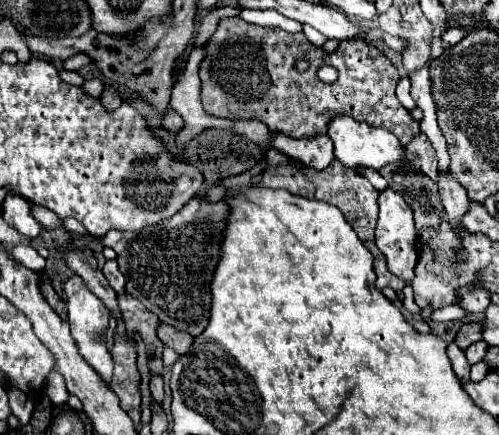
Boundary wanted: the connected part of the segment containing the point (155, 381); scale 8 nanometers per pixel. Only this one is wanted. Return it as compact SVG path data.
M152 376L150 378L150 394L152 394L152 402L154 404L162 404L164 390L162 390L162 378L160 376Z

